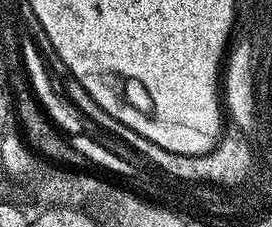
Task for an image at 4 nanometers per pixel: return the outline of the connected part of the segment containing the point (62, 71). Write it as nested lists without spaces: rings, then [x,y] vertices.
[[[32,17],[32,28],[34,33],[37,34],[37,40],[40,46],[39,54],[44,64],[48,66],[49,73],[55,78],[60,92],[78,109],[86,122],[91,123],[91,121],[94,121],[102,129],[102,134],[105,137],[121,139],[127,146],[132,144],[136,148],[141,148],[142,152],[153,157],[153,160],[157,161],[158,165],[164,165],[165,169],[168,169],[169,172],[175,173],[179,177],[235,181],[245,172],[246,165],[248,165],[248,150],[251,148],[251,145],[244,136],[238,135],[236,132],[226,132],[224,135],[218,137],[213,149],[203,155],[179,155],[175,151],[167,151],[163,147],[159,147],[159,143],[151,143],[151,139],[139,135],[139,131],[131,131],[131,127],[127,127],[127,123],[119,123],[119,119],[115,119],[115,115],[107,115],[107,111],[103,111],[103,107],[99,107],[99,103],[95,103],[95,99],[91,99],[91,91],[87,91],[87,87],[83,87],[83,83],[79,83],[79,79],[75,79],[75,75],[71,75],[67,63],[63,63],[63,59],[59,59],[59,55],[48,45],[47,31],[43,31],[39,19]]]

